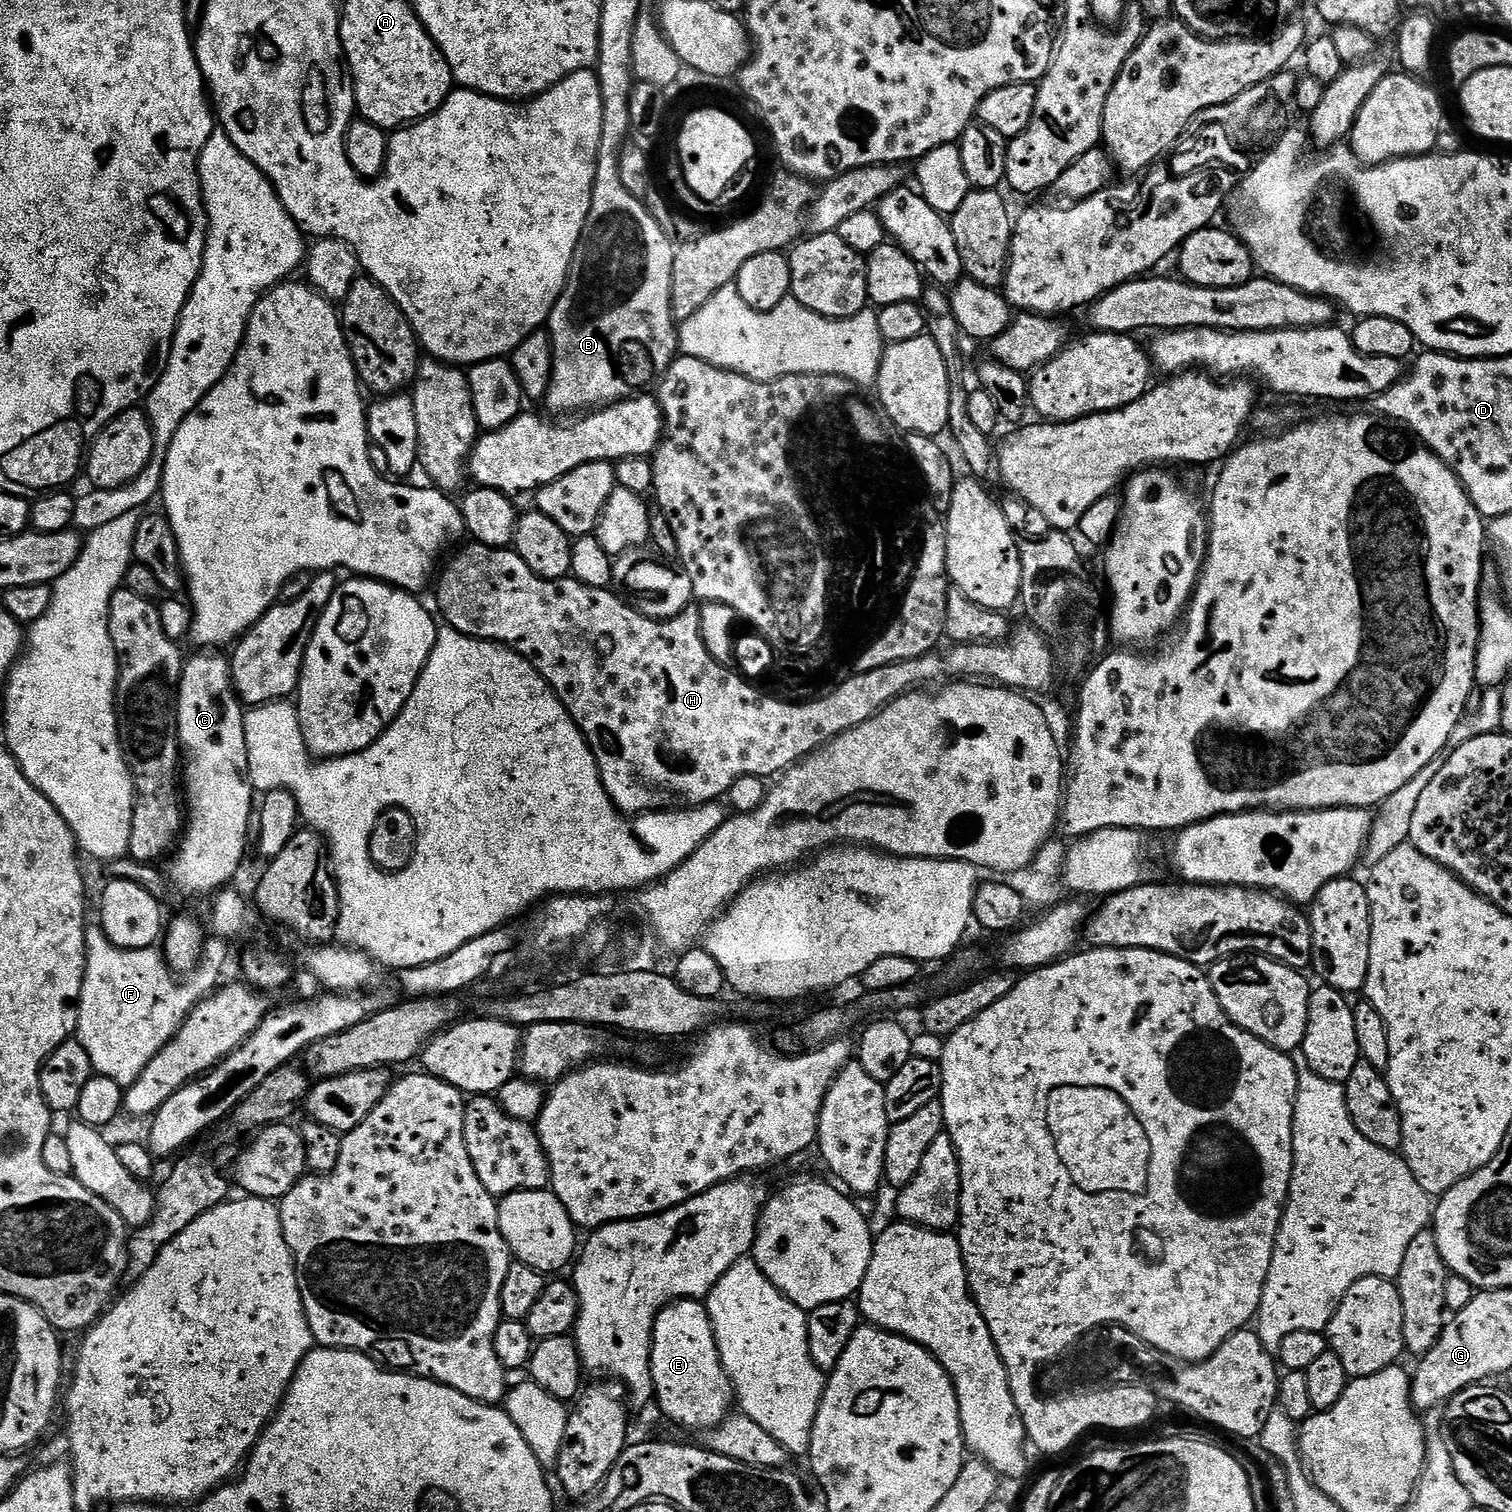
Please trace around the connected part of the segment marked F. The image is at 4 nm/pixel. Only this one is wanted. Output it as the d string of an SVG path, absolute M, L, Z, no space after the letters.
M99 926L85 927L86 970L76 1009L75 1039L90 1054L95 1075L114 1078L127 1090L146 1066L172 1041L184 1019L201 999L221 983L229 945L212 938L204 945L200 964L179 984L170 975L168 961L159 947L126 950L114 946Z

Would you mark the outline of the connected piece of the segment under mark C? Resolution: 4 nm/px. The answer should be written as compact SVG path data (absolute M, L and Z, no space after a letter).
M212 650L197 653L183 661L176 694L176 734L182 753L186 823L178 847L171 853L166 875L175 891L177 888L188 896L207 897L227 885L224 883L239 870L244 851L250 848L248 823L254 820L254 789L248 781L245 709L232 689L229 657L216 656L220 654Z

